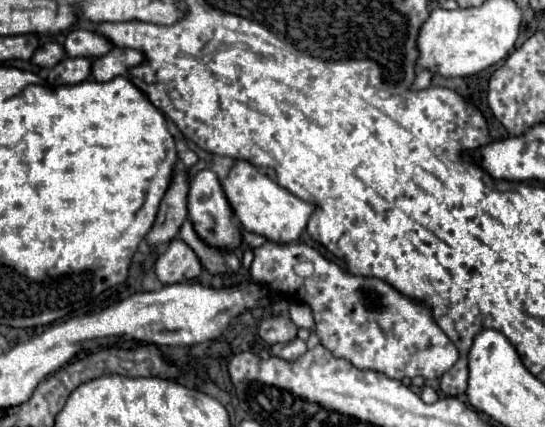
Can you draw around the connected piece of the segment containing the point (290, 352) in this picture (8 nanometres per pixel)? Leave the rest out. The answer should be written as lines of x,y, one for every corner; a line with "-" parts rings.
292,339
292,341
288,341
288,343
276,343
276,345
272,345
272,349
270,349
270,353
272,355
276,355
276,357
280,357
280,359
286,359
286,361
292,361
292,359
296,359
298,355
302,355
306,351
306,343
302,341
302,339

